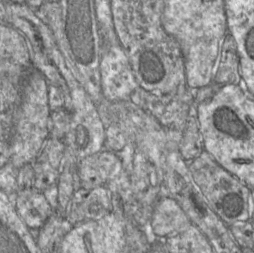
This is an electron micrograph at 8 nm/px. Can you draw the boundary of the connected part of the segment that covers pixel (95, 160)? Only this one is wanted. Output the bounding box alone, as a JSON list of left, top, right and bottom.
[76,148,123,189]

